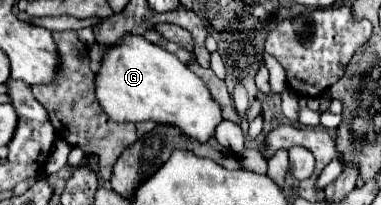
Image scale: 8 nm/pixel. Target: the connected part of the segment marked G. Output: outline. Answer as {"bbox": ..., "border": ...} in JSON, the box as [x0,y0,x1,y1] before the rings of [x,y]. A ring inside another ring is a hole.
{"bbox":[95,33,221,143],"border":[[[127,33],[119,43],[105,47],[101,71],[95,77],[95,93],[111,121],[155,121],[175,125],[179,133],[207,143],[221,123],[221,107],[205,83],[173,53],[149,43],[141,35]]]}

